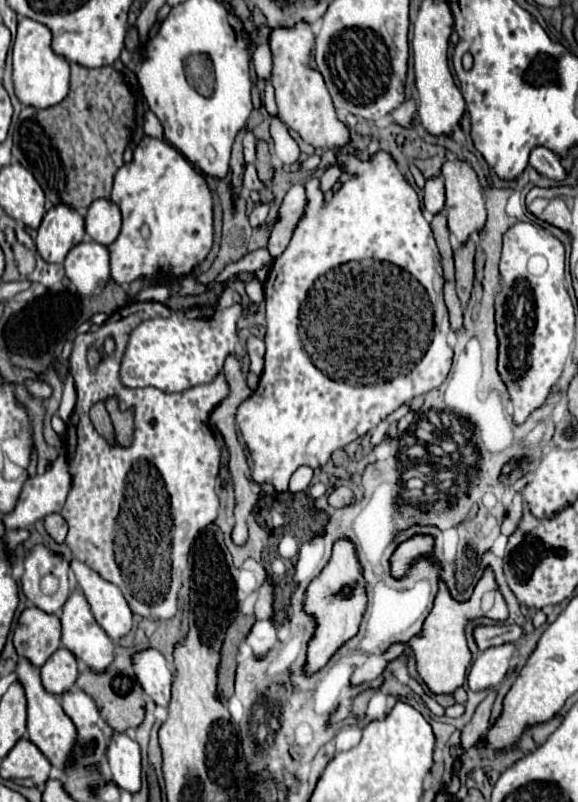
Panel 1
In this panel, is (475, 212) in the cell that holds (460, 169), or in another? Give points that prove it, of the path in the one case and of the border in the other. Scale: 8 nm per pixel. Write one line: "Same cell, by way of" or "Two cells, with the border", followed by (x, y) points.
Same cell, by way of (457, 190)

